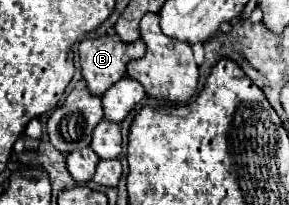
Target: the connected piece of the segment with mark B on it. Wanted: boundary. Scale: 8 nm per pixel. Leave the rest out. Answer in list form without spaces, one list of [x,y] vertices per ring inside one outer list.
[[[101,35],[79,43],[79,61],[83,79],[93,95],[103,95],[115,81],[127,73],[127,63],[145,53],[143,39],[123,43],[117,35]]]

